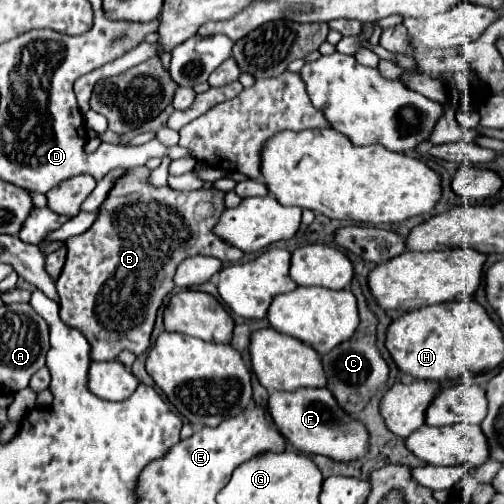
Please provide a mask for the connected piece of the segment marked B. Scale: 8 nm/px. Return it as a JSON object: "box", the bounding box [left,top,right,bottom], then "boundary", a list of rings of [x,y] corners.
{"box":[56,167,242,361],"boundary":[[[136,167],[136,169],[130,169],[126,177],[122,177],[114,189],[110,191],[108,199],[102,203],[102,211],[98,215],[98,219],[94,221],[94,225],[78,235],[78,237],[72,237],[70,241],[66,241],[66,249],[68,249],[68,259],[66,259],[66,265],[64,265],[64,271],[60,275],[60,279],[56,281],[56,287],[58,287],[58,297],[60,297],[60,317],[66,325],[72,325],[76,329],[80,329],[86,339],[90,341],[92,345],[92,361],[112,361],[118,357],[120,351],[128,349],[132,351],[134,355],[140,355],[144,353],[148,347],[150,347],[150,335],[152,335],[152,329],[154,329],[154,319],[156,319],[156,313],[158,313],[158,307],[162,305],[164,297],[174,289],[174,271],[176,267],[180,265],[180,261],[184,261],[186,257],[194,257],[194,255],[212,255],[220,261],[238,261],[242,259],[242,251],[240,249],[234,249],[230,245],[226,245],[224,241],[220,241],[214,233],[212,233],[212,227],[218,223],[218,217],[220,213],[224,211],[224,193],[222,191],[216,191],[216,189],[206,189],[206,191],[172,191],[170,187],[162,187],[162,189],[156,189],[152,185],[148,185],[148,175],[150,171],[146,167]]]}

